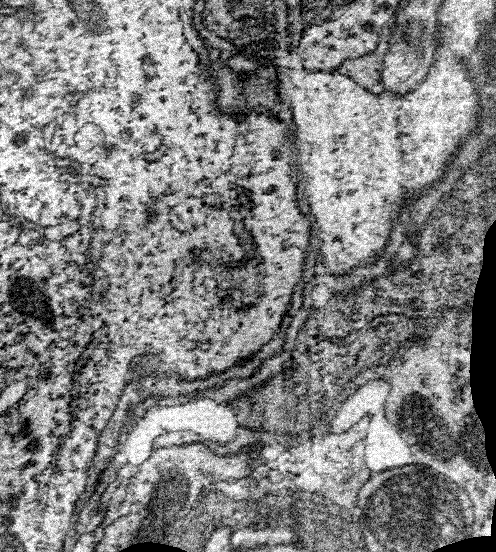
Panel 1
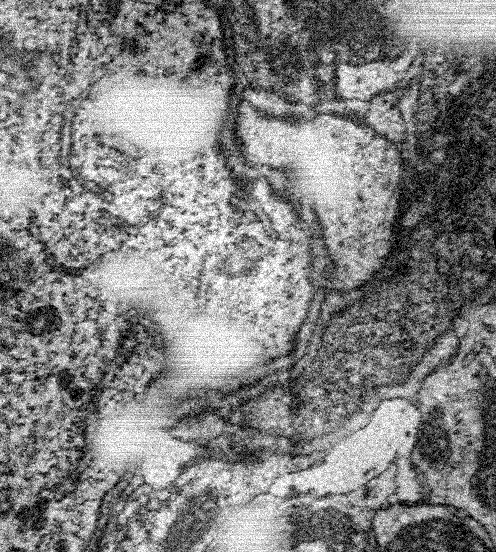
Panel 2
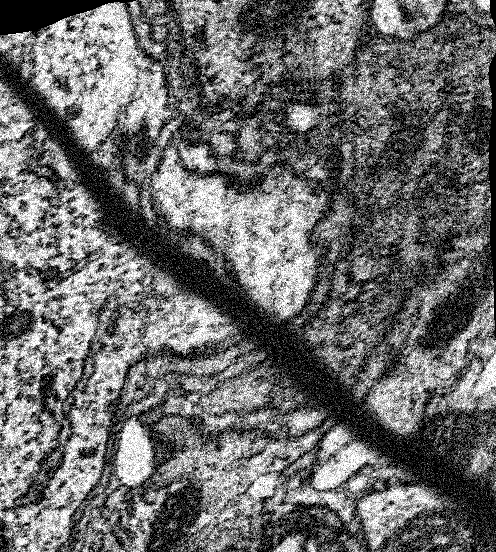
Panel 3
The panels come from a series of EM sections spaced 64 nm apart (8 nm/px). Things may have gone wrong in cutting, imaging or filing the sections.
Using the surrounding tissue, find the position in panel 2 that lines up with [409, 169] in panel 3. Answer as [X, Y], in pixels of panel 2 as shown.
[457, 142]

